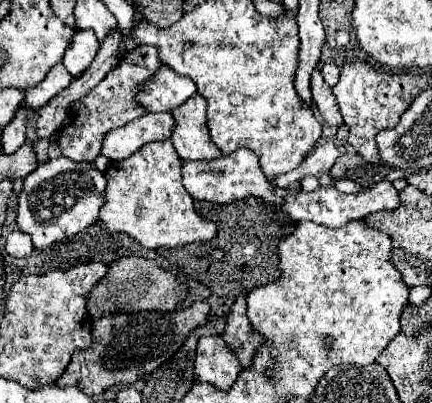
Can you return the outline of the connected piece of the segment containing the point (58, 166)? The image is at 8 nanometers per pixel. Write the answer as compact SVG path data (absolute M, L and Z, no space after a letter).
M68 157L48 159L36 173L30 173L24 179L24 189L18 195L16 223L20 231L32 237L34 249L46 249L98 221L100 207L104 205L104 189L106 179L92 163L74 163Z

